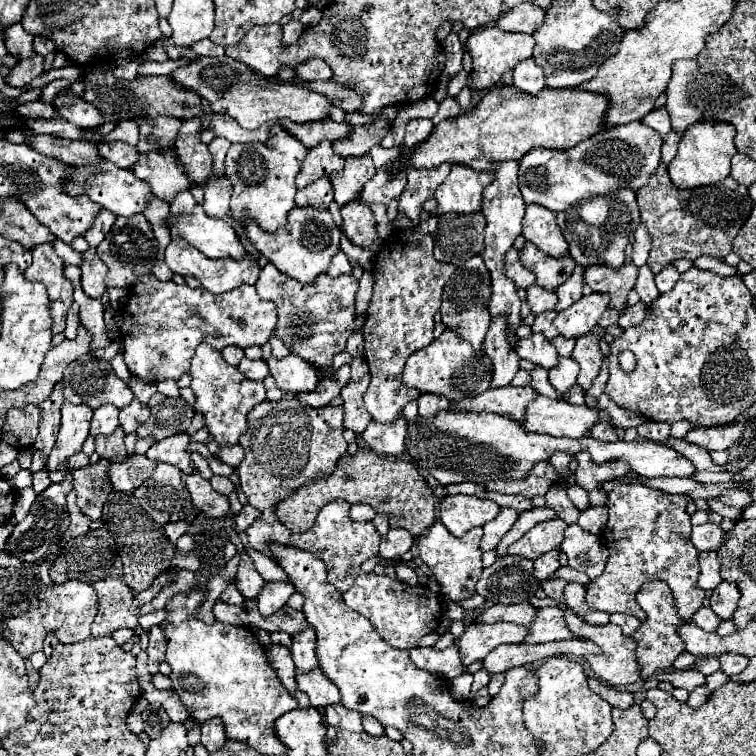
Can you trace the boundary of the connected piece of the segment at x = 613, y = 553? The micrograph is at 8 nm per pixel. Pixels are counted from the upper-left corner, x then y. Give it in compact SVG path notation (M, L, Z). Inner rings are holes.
M617 484L609 494L609 522L603 542L609 550L605 572L587 586L587 604L607 614L623 612L639 620L645 618L635 602L641 584L649 580L665 580L675 596L677 612L683 620L691 620L693 612L703 606L705 590L697 586L699 552L691 544L691 522L685 510L689 498L653 490L641 484Z

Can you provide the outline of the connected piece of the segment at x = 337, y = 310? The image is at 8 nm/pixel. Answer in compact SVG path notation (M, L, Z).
M267 262L261 270L261 276L255 284L257 292L265 300L273 300L277 304L279 320L275 328L275 336L281 336L291 352L311 362L323 378L335 376L331 372L333 358L345 350L345 342L353 332L355 320L355 292L359 282L353 274L331 278L327 274L319 276L315 284L301 284L293 278L287 278L279 272L271 262Z

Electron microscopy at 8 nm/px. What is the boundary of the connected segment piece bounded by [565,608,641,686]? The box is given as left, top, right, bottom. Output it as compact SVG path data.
M571 608L565 610L565 622L567 622L567 626L571 628L573 634L583 636L587 640L593 640L603 650L603 654L599 654L599 656L587 656L587 662L591 664L591 668L597 674L599 680L603 680L609 686L627 686L627 684L641 680L641 670L639 670L637 656L635 656L637 644L631 636L623 636L623 632L619 632L619 626L615 626L615 624L591 626L591 624L583 622Z

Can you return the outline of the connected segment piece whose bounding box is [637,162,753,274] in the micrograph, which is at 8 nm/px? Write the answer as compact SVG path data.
M665 162L649 176L649 184L637 192L637 202L641 210L641 220L645 222L651 238L653 250L649 254L647 266L657 274L669 262L687 258L695 260L699 256L713 256L723 260L731 248L737 232L751 214L751 196L747 186L737 184L731 176L717 184L699 188L675 188L667 174Z

